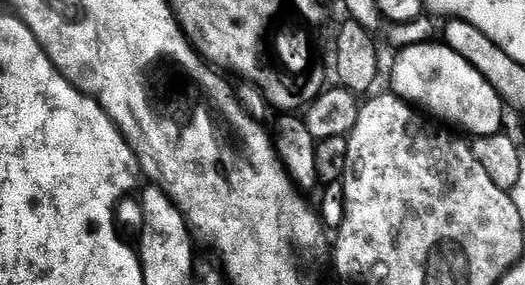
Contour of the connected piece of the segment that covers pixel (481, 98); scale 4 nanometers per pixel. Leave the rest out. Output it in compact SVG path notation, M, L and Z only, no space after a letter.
M429 43L409 45L395 54L389 90L411 106L422 107L446 124L477 139L497 136L504 110L500 94L460 54L443 44Z

